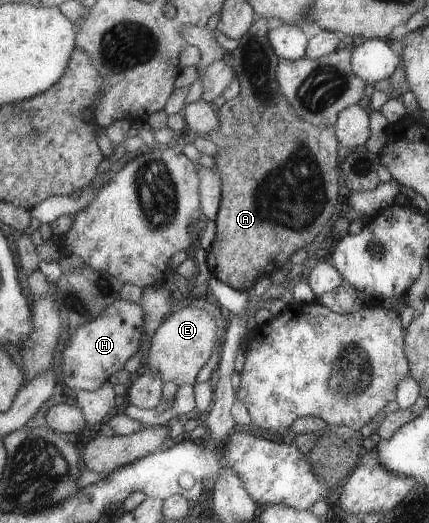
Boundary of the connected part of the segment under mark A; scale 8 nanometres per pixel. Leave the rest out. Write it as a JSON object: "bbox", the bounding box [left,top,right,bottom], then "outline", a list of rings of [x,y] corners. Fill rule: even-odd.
{"bbox":[206,16,339,292],"outline":[[[255,16],[250,28],[246,30],[246,34],[243,34],[238,39],[236,48],[230,51],[229,68],[239,82],[239,93],[235,98],[225,101],[222,106],[216,109],[219,127],[216,130],[210,131],[208,134],[210,142],[213,142],[217,146],[217,154],[212,157],[215,161],[215,170],[217,170],[221,180],[221,199],[219,209],[216,213],[214,239],[210,245],[210,250],[206,252],[206,262],[210,276],[218,279],[224,285],[228,284],[233,289],[246,292],[254,282],[256,282],[258,277],[269,276],[276,269],[280,269],[281,266],[289,260],[293,252],[304,249],[309,245],[320,230],[325,227],[330,216],[334,214],[334,206],[336,206],[336,202],[338,202],[336,199],[338,192],[338,172],[336,171],[336,164],[338,164],[339,143],[335,137],[335,128],[333,125],[322,127],[304,123],[293,111],[288,101],[281,95],[275,77],[277,75],[275,68],[279,58],[268,42],[268,31],[269,29],[266,28],[266,18]]]}

